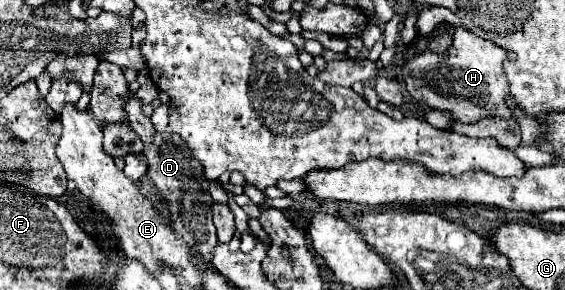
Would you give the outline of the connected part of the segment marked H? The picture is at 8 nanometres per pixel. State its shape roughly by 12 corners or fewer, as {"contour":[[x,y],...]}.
{"contour":[[453,27],[401,65],[409,95],[453,121],[511,117],[503,49]]}

